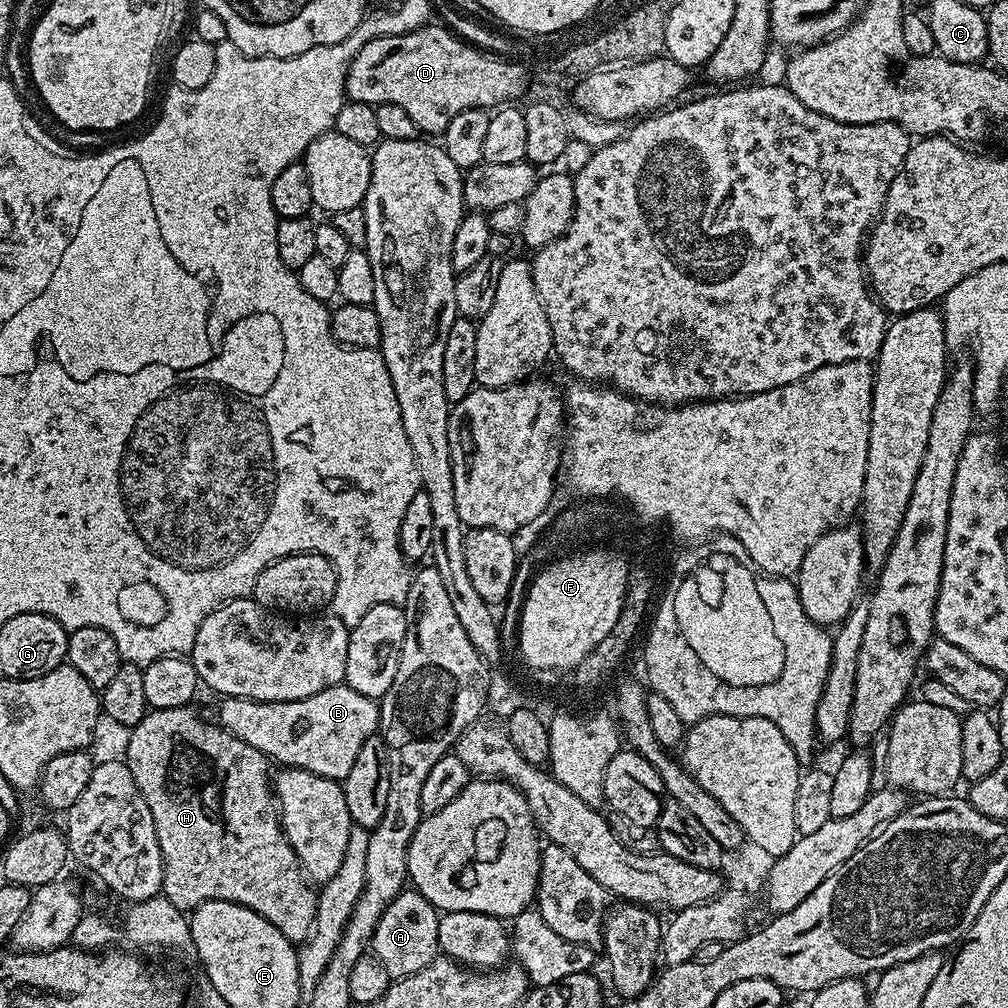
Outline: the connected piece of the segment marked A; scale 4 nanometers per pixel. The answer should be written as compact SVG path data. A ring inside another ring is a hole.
M415 890L399 892L390 906L386 906L372 935L370 952L378 958L378 962L382 962L382 966L386 966L386 974L390 974L392 981L418 974L422 966L430 966L430 962L436 959L440 952L440 917L437 908L421 892Z

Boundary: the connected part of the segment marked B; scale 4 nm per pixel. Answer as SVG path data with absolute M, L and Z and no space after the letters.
M335 684L332 688L322 690L318 694L314 694L310 698L302 698L301 700L287 700L286 702L266 702L265 700L239 700L236 696L229 696L219 701L220 709L217 710L215 719L220 727L225 728L230 734L234 734L238 738L242 738L244 742L250 742L250 746L254 746L254 750L262 750L262 754L268 757L269 761L275 762L277 765L287 766L289 768L301 768L310 774L318 774L322 778L330 778L331 780L343 781L346 774L350 774L350 766L354 766L354 758L358 758L358 750L362 750L362 742L366 742L366 738L377 735L380 726L380 706L377 701L371 700L366 694L358 694L358 690L351 688L349 684Z

